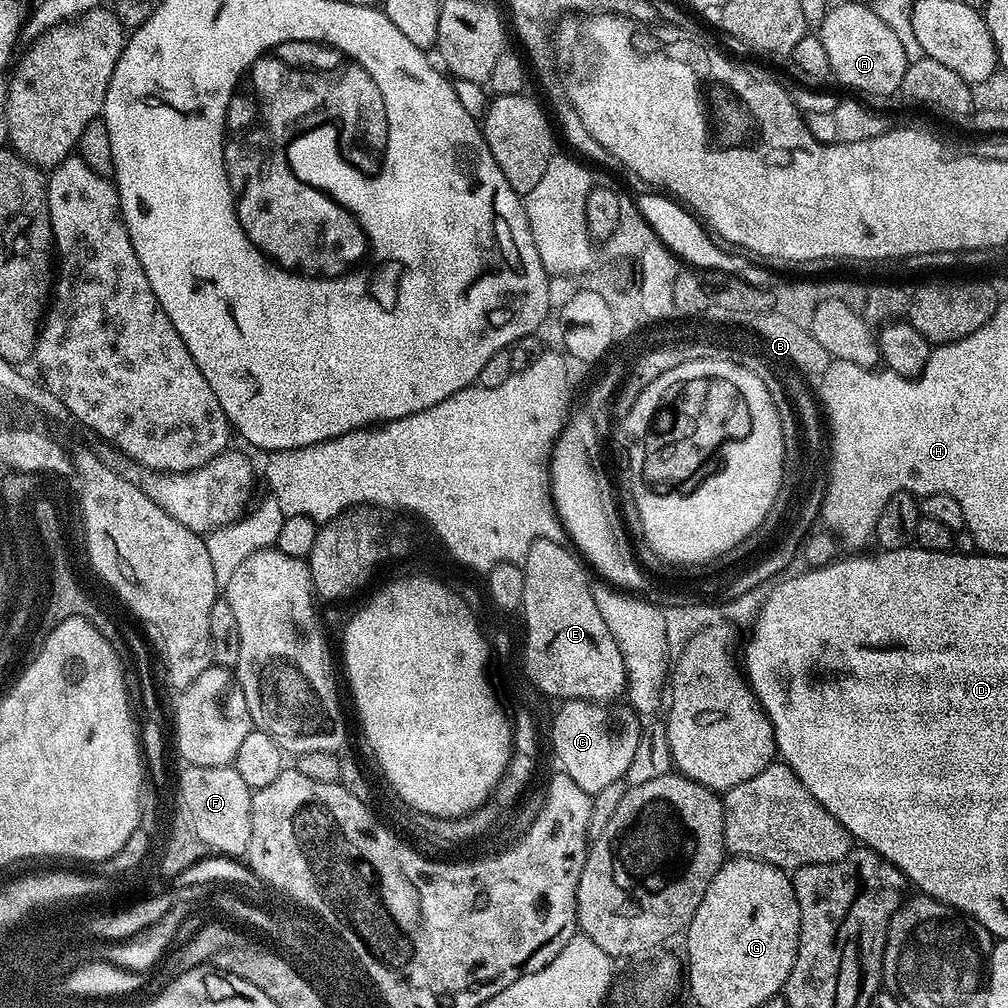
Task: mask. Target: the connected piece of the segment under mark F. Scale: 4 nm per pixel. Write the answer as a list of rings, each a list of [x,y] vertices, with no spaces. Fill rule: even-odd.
[[[184,764],[179,769],[181,781],[182,802],[186,807],[188,819],[192,819],[193,827],[198,838],[216,844],[213,849],[220,856],[240,858],[245,855],[250,839],[250,818],[253,789],[242,782],[242,774],[238,774],[235,766],[198,766],[197,764]]]

